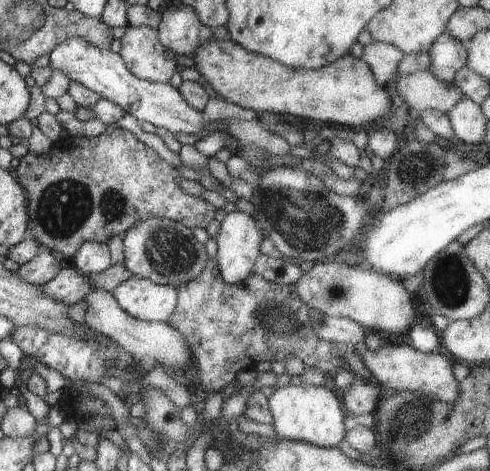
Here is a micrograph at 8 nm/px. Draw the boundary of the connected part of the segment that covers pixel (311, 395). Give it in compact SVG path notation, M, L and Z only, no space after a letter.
M283 386L275 388L270 400L277 438L307 442L319 448L335 448L345 436L345 414L341 400L324 386Z

